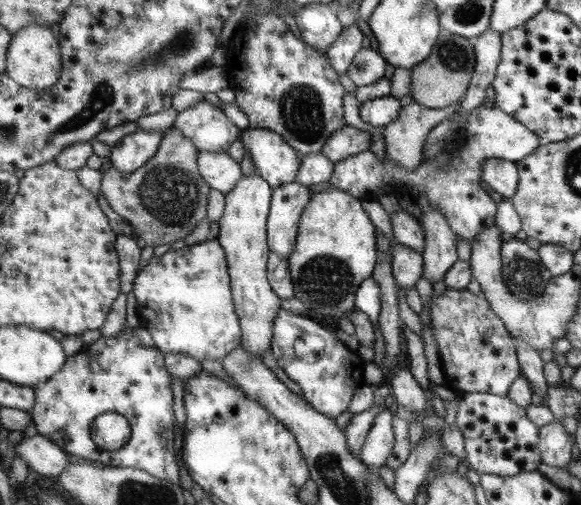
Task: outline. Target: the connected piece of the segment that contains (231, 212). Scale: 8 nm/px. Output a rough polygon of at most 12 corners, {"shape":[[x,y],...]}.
{"shape":[[256,172],[225,195],[241,347],[271,349],[280,298],[267,278],[272,187]]}

